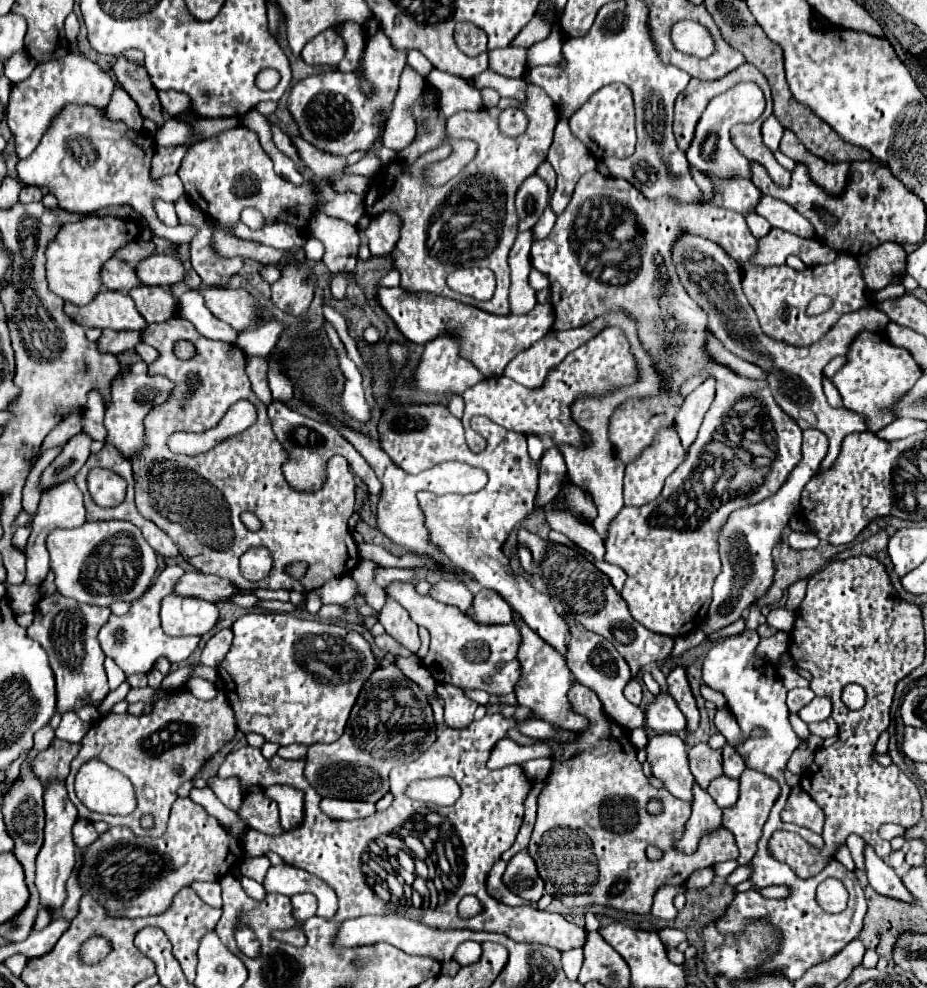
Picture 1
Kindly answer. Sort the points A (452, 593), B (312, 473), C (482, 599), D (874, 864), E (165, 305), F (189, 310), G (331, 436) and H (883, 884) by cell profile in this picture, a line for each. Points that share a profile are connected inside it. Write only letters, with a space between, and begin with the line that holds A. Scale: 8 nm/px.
A
B G
C
D H
E
F

